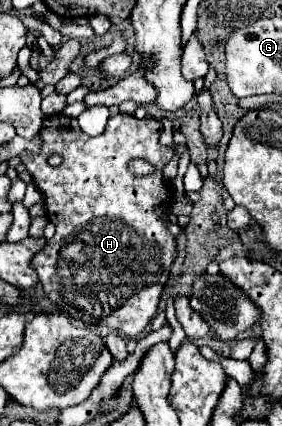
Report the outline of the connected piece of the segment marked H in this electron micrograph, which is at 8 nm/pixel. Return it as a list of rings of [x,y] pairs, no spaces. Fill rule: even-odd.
[[[52,114],[44,120],[40,130],[42,150],[38,154],[20,154],[24,166],[34,176],[34,184],[46,196],[46,216],[56,226],[56,234],[30,264],[44,286],[44,294],[70,318],[86,326],[106,326],[124,338],[140,336],[140,332],[154,318],[172,260],[176,258],[176,240],[164,222],[154,214],[156,204],[168,204],[172,200],[170,186],[162,180],[160,168],[170,162],[174,154],[168,146],[160,146],[160,132],[162,122],[156,118],[146,116],[144,120],[136,120],[128,114],[116,114],[110,116],[106,130],[92,138],[80,130],[76,118]],[[50,154],[60,154],[62,164],[50,166]],[[132,158],[144,158],[158,170],[148,176],[132,176],[126,168],[126,162]]]

